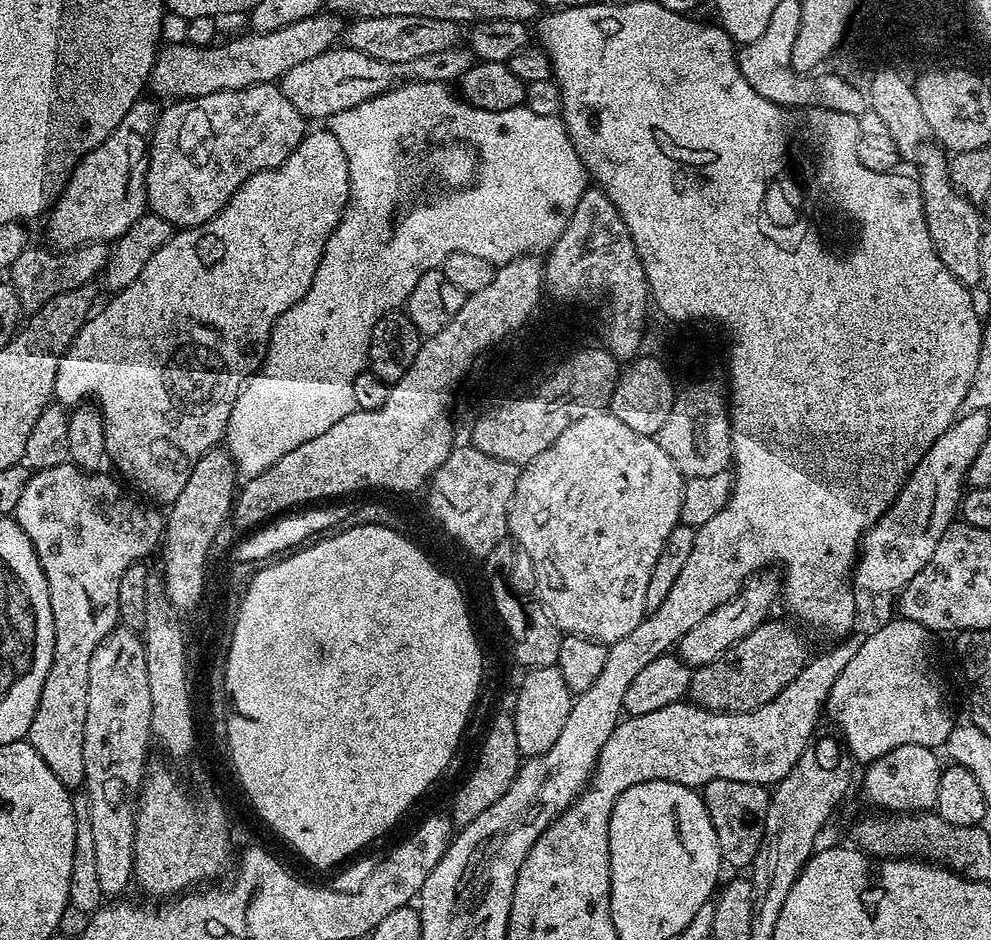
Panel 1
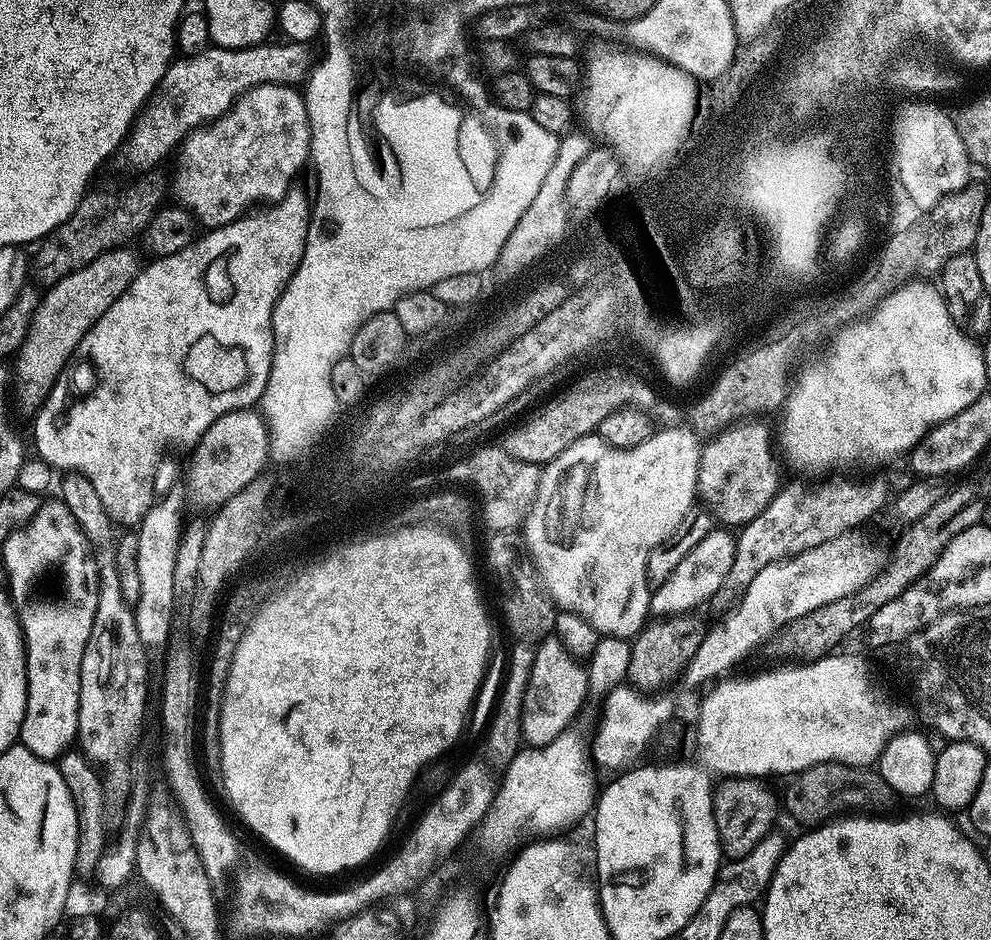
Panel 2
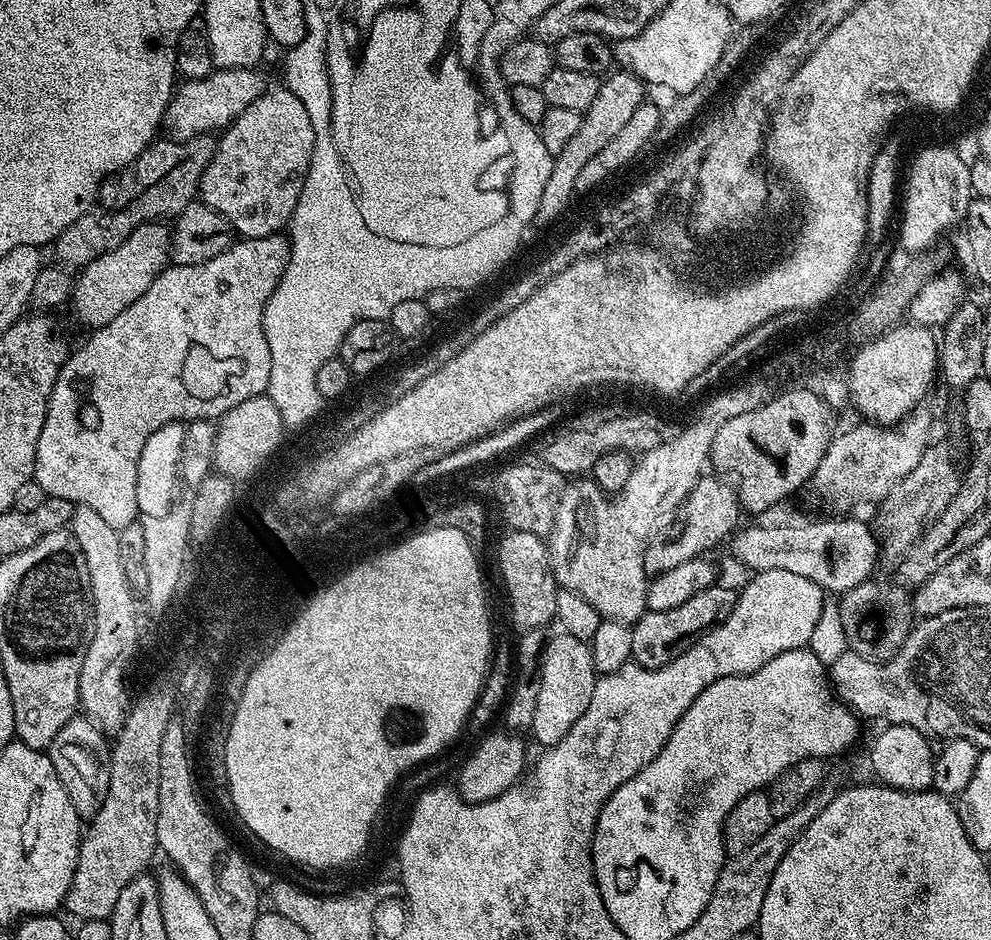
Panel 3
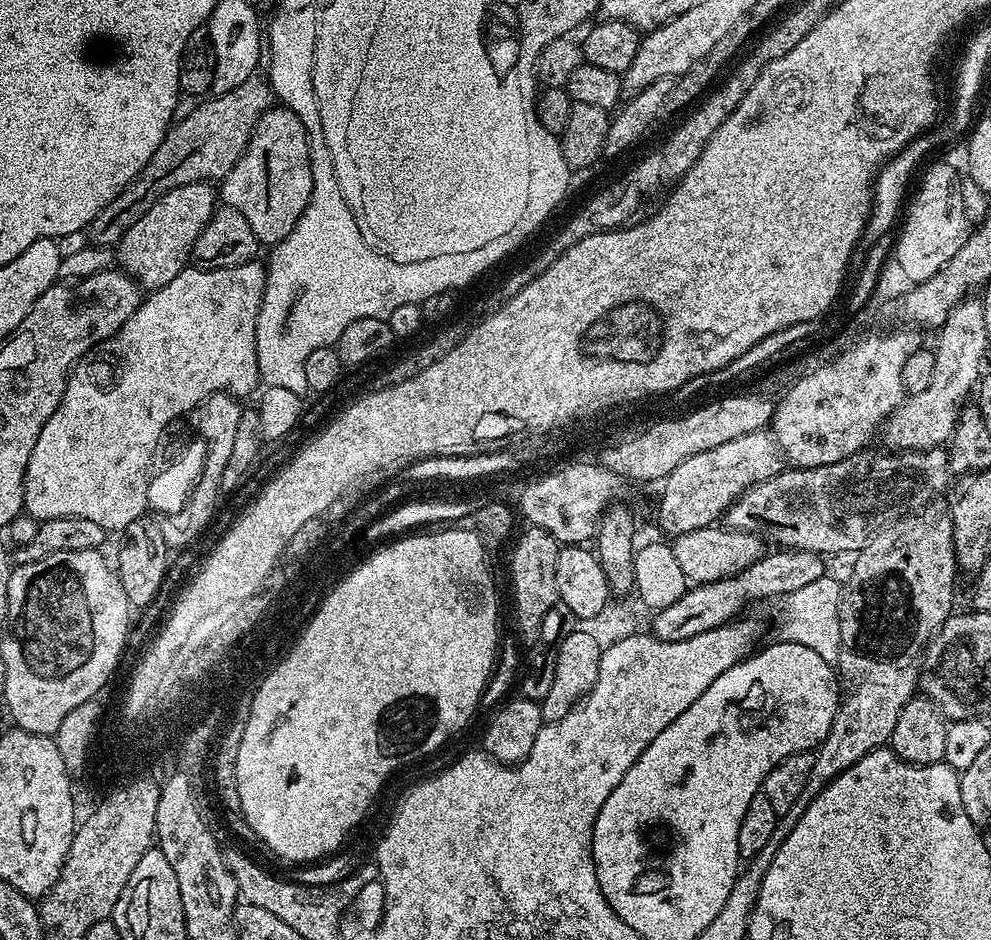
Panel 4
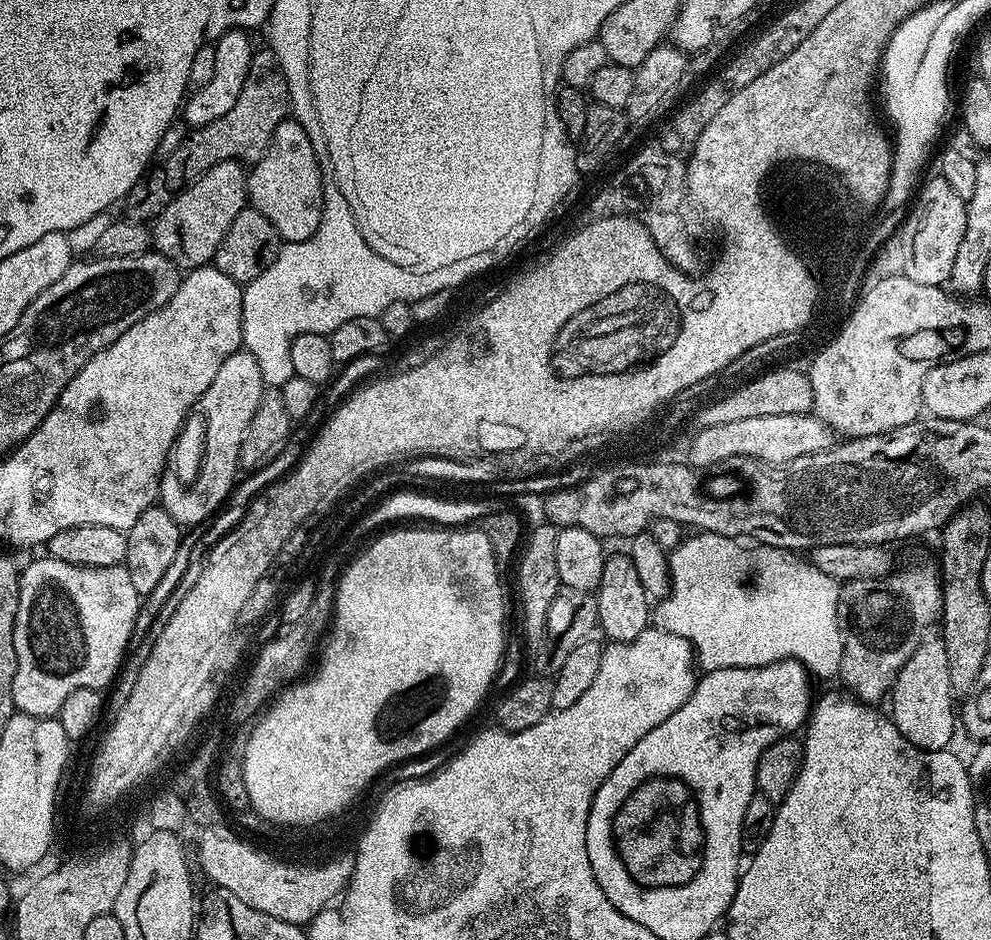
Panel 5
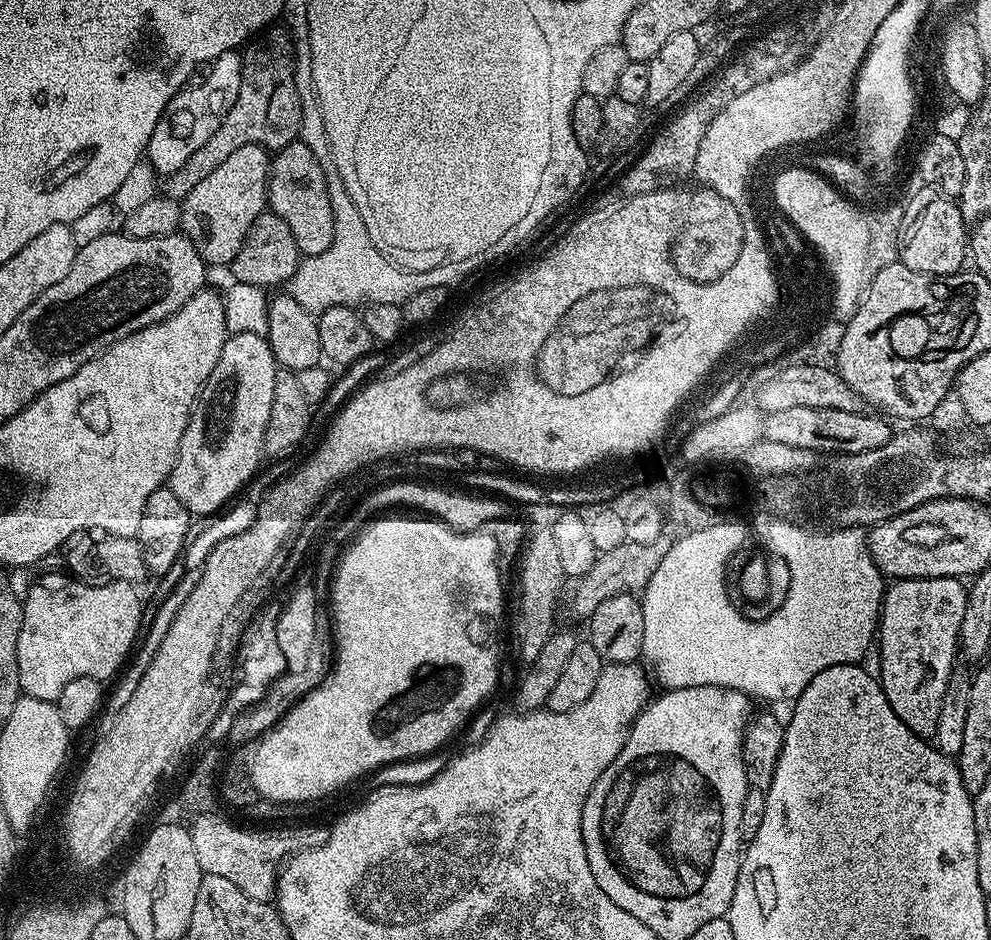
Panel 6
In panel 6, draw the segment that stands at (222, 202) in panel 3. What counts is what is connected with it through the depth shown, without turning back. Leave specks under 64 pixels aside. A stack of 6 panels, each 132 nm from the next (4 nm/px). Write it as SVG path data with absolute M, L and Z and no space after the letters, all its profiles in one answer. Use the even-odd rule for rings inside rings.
M298 138L271 157L267 207L290 226L290 234L294 234L294 242L298 242L298 250L304 256L322 254L334 242L334 210L326 190L326 174L322 174L322 166L318 166L318 158L314 158L310 146Z

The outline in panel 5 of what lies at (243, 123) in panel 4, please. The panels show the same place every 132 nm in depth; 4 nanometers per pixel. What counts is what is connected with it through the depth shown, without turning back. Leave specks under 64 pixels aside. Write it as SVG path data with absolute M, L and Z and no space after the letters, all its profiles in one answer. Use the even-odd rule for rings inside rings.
M267 46L261 48L261 52L259 49L252 53L252 69L242 86L242 94L238 94L238 102L234 102L234 106L226 110L222 118L214 118L214 122L187 135L178 150L162 161L159 165L161 168L153 167L133 186L126 197L127 219L151 221L160 209L165 208L176 197L176 193L186 187L186 182L209 172L211 168L218 166L218 162L238 160L251 166L262 158L262 154L270 146L274 130L289 115L290 105L286 78L274 58L272 49Z

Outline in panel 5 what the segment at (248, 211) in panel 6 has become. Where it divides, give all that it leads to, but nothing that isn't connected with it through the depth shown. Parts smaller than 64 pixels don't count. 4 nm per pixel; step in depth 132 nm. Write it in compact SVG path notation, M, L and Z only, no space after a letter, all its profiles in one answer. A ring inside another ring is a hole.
M238 160L218 162L218 166L197 176L176 193L176 197L165 208L160 209L150 228L155 251L173 260L181 270L211 265L216 259L222 238L226 238L226 230L230 230L230 222L234 222L234 218L238 218L238 214L246 207L247 198L245 165Z

